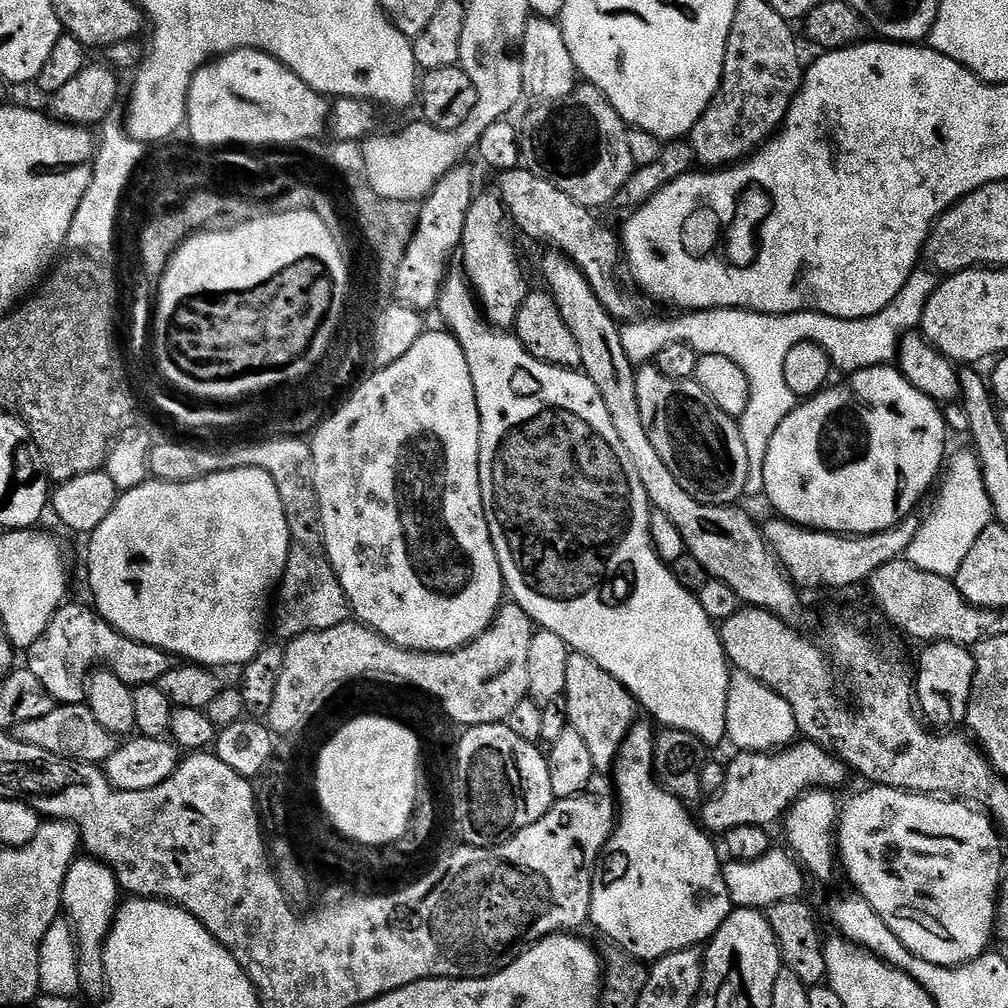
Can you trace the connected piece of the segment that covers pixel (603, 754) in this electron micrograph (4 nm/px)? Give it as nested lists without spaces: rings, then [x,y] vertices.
[[[572,652],[566,662],[566,690],[564,691],[568,724],[582,734],[590,758],[597,773],[611,773],[616,767],[616,755],[626,738],[626,734],[637,723],[638,705],[633,696],[598,662],[586,658],[580,652]]]

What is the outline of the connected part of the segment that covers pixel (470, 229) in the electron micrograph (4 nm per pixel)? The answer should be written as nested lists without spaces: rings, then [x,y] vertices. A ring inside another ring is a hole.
[[[495,191],[484,192],[481,196],[479,193],[466,214],[458,256],[464,259],[462,271],[476,297],[483,319],[497,330],[508,330],[515,325],[518,310],[522,310],[522,302],[530,291],[512,232],[514,225],[499,195]]]

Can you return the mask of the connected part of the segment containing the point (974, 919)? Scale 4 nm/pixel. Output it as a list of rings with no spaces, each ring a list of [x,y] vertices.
[[[879,786],[865,787],[865,792],[860,792],[848,805],[843,805],[842,811],[838,816],[838,827],[834,837],[835,847],[838,849],[838,860],[842,865],[842,872],[848,875],[848,880],[853,884],[855,891],[894,930],[894,934],[903,944],[909,948],[915,956],[921,956],[926,962],[955,968],[957,964],[965,964],[974,958],[983,956],[989,951],[990,945],[994,940],[994,929],[996,927],[996,909],[998,907],[998,897],[1000,895],[1000,885],[1002,877],[1000,871],[1004,868],[1004,848],[1000,845],[1002,839],[993,819],[987,811],[979,810],[975,812],[971,803],[965,802],[960,798],[941,798],[936,794],[921,794],[918,792],[905,792],[903,788],[882,788]]]

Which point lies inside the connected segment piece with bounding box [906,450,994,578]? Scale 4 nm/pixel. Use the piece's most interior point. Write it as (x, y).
(963, 510)

